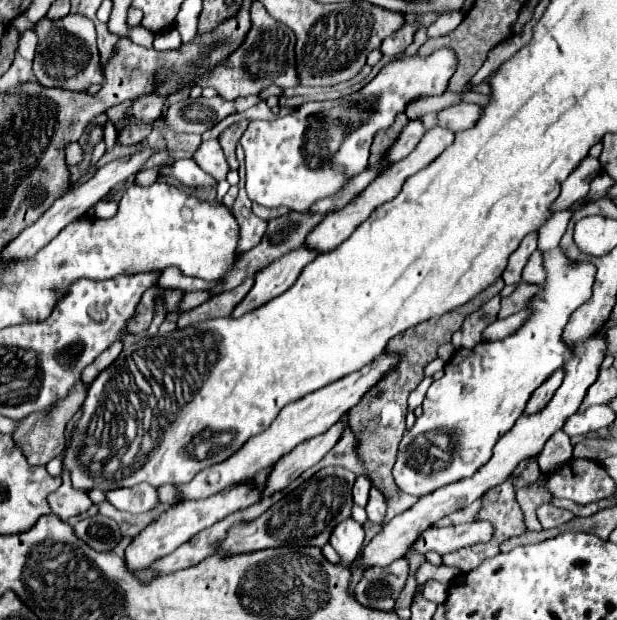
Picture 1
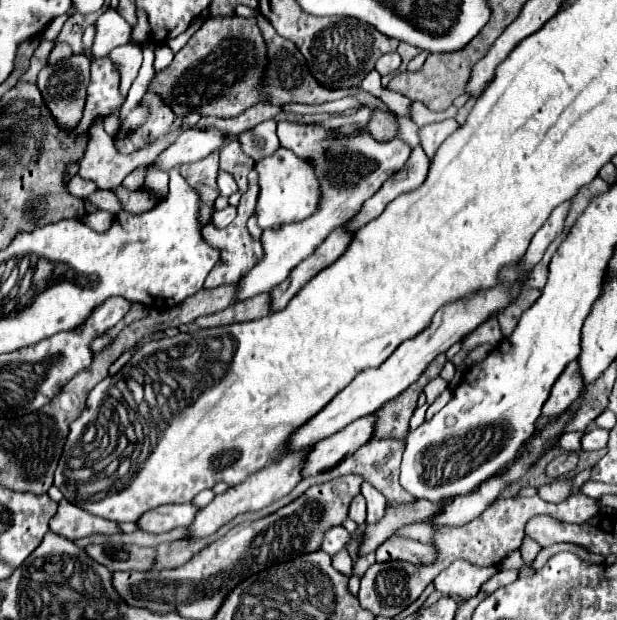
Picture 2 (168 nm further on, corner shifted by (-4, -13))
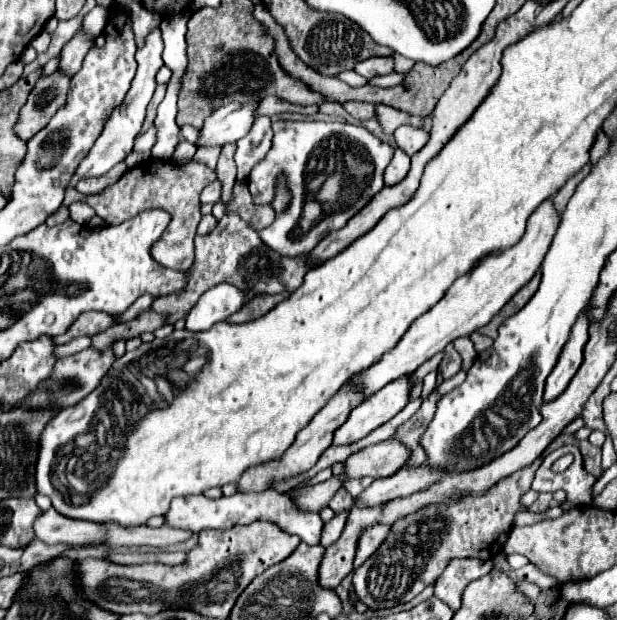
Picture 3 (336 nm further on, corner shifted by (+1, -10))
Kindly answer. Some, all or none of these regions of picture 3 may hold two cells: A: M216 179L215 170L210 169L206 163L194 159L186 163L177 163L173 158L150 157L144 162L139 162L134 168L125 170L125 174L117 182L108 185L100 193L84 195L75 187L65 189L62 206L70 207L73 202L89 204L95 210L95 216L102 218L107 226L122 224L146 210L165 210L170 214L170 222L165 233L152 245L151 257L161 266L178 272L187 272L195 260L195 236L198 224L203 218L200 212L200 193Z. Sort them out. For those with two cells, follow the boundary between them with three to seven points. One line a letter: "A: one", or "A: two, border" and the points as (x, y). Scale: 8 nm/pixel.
A: one

